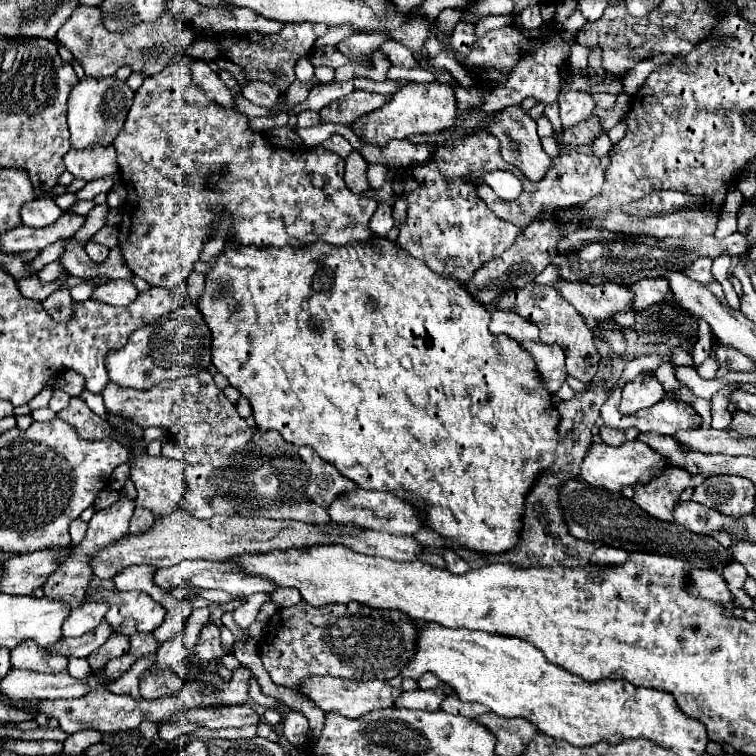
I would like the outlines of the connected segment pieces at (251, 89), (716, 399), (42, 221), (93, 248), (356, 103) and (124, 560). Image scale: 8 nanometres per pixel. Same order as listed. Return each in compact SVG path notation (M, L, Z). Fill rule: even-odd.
M248 83L240 89L240 95L244 99L248 99L250 103L254 105L260 105L260 107L274 107L278 103L278 97L280 97L280 89L276 85L268 85L268 83Z
M730 385L730 387L720 389L712 397L712 427L716 427L716 419L726 419L728 421L728 395L736 389L738 389L736 385Z
M42 197L24 203L20 209L20 219L28 227L48 227L62 215L62 209L54 203L54 199Z
M86 243L86 251L88 251L90 259L98 265L104 263L108 259L108 253L110 253L110 249L106 249L104 245L98 245L98 243Z
M354 91L348 97L342 97L330 105L322 107L320 109L320 123L342 123L342 125L350 127L352 119L372 113L372 111L384 107L386 103L388 103L388 99L380 93Z
M172 511L166 517L158 517L154 525L136 535L124 535L122 539L110 543L104 549L98 549L90 567L92 573L100 579L112 579L132 565L152 565L152 567L172 567L184 559L210 559L210 561L226 561L230 557L242 553L260 553L260 551L276 551L276 549L292 549L306 545L322 545L336 543L336 539L328 539L316 531L316 525L306 525L300 521L274 521L274 519L258 519L258 517L242 517L242 515L216 515L212 519L196 519L186 511Z

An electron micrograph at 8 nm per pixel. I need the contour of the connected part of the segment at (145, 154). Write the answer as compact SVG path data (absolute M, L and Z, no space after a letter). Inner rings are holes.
M184 55L180 59L178 65L170 65L166 67L162 73L158 73L156 77L148 77L144 79L142 87L134 93L134 101L128 113L128 119L120 131L120 135L116 137L114 149L118 155L118 165L120 165L120 179L128 191L128 197L122 205L122 221L118 227L118 249L126 261L126 265L132 269L132 273L136 277L146 279L150 285L154 287L166 287L166 289L176 289L180 287L188 275L192 273L194 263L200 259L202 253L202 245L206 239L212 239L216 235L224 235L224 239L234 239L236 245L254 245L254 247L304 247L304 245L312 245L316 241L326 241L330 245L348 245L348 243L360 243L360 241L370 241L374 237L374 233L370 231L368 223L372 213L376 211L378 203L360 195L354 195L346 183L344 183L344 159L338 157L336 153L324 149L322 145L318 147L294 147L294 149L286 149L286 147L276 147L268 141L266 135L250 129L250 119L240 113L240 111L224 111L222 107L216 107L216 103L212 103L204 91L200 91L200 87L192 81L192 71L190 71L190 63L192 57ZM218 175L218 181L210 187L210 177ZM222 213L230 215L230 225L228 225L228 233L220 233L220 221L222 221Z

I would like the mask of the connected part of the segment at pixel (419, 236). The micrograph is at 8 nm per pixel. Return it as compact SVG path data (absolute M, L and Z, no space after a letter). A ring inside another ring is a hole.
M434 163L420 167L420 179L414 177L414 189L408 189L406 199L408 199L410 207L408 207L406 221L400 225L398 245L404 251L408 251L410 255L414 255L416 259L422 259L434 273L440 273L446 277L468 279L468 275L472 275L472 271L476 271L476 267L482 267L488 259L500 255L500 251L506 251L514 243L516 235L520 233L520 227L502 221L486 207L486 203L482 199L478 199L476 187L472 187L472 183L446 181L436 171Z

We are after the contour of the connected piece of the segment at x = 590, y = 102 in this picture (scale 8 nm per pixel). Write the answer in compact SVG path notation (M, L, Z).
M560 91L558 103L564 131L586 121L592 115L592 109L596 107L594 99L584 91Z

